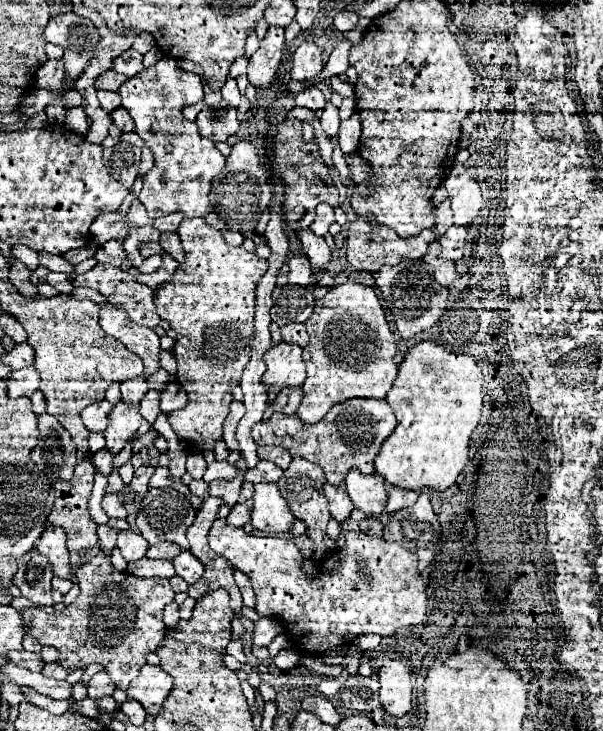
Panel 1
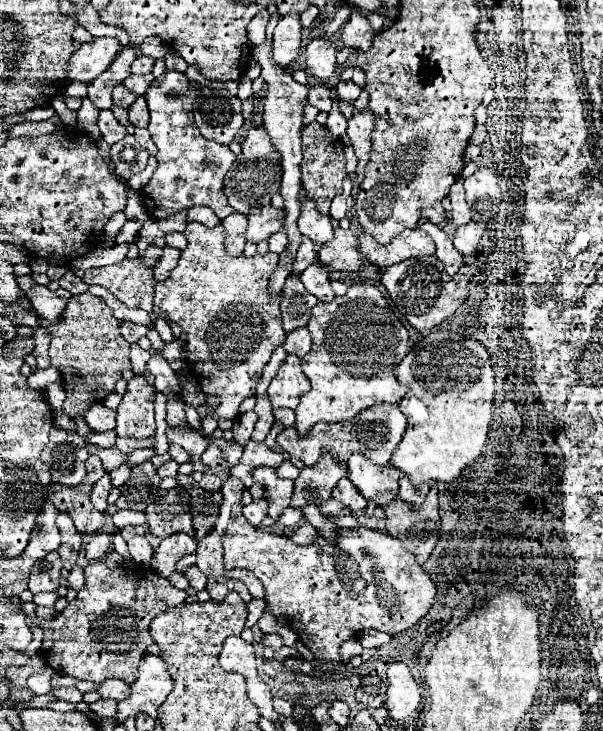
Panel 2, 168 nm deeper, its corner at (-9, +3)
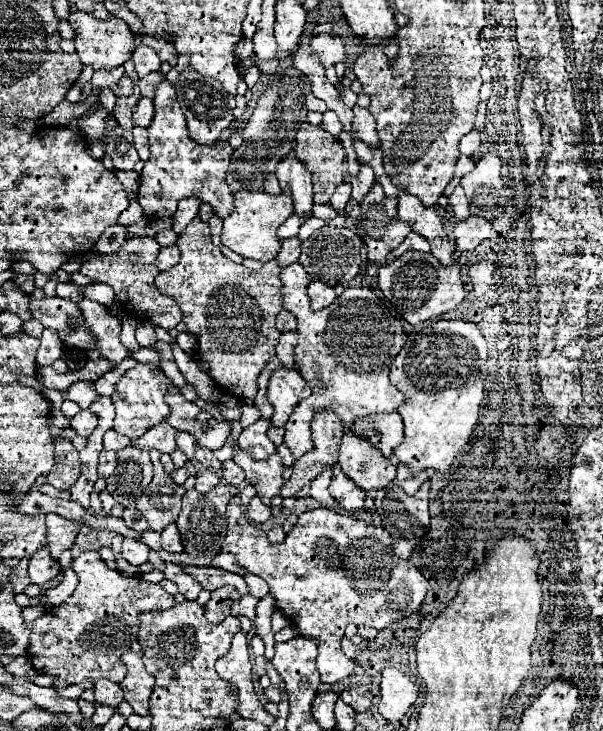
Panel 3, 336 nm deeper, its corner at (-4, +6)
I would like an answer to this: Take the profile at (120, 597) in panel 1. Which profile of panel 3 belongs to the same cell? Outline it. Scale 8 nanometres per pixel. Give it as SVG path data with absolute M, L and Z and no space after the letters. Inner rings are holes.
M85 551L77 559L73 559L73 569L79 575L79 585L73 591L73 595L59 607L53 607L51 611L43 613L39 619L35 619L31 627L31 639L29 639L29 659L33 667L45 675L53 675L57 679L65 679L67 683L81 683L85 679L99 681L109 679L115 683L121 683L125 679L127 669L123 667L121 655L131 649L131 643L137 639L139 629L139 613L151 611L151 609L169 609L175 605L175 597L167 593L161 585L153 585L143 581L141 577L125 577L119 571L109 569L97 551Z

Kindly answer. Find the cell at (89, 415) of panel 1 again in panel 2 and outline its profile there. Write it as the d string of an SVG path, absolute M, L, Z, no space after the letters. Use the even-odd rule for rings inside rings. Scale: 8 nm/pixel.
M94 404L86 414L84 414L86 424L94 432L106 432L116 426L116 410L106 408L104 404Z

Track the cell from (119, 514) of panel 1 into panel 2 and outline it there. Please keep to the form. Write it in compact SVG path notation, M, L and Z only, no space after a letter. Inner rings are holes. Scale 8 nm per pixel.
M118 510L112 516L114 526L124 528L124 526L136 526L136 524L146 524L146 514L144 512L132 512L132 510Z

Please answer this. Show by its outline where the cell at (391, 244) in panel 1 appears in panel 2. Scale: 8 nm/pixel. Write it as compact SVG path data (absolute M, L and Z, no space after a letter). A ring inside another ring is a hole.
M420 228L412 230L404 230L402 234L398 234L388 246L380 246L372 234L368 234L366 230L360 232L358 236L358 246L362 256L380 266L380 268L388 268L392 264L404 262L408 258L416 258L416 256L428 256L434 254L434 242L428 234L424 234Z

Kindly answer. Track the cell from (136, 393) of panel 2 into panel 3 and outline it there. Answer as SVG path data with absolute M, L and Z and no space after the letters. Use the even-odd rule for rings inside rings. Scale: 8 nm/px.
M137 363L133 369L129 369L117 383L115 393L111 395L113 405L115 405L115 431L121 435L127 435L129 439L141 437L145 431L151 427L159 425L169 417L169 407L165 403L165 393L175 391L177 387L169 377L161 371L157 365L143 365Z

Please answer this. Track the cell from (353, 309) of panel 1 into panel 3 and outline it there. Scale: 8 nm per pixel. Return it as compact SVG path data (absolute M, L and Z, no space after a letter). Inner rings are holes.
M298 262L281 269L281 281L283 281L283 309L291 311L297 319L297 333L299 343L295 347L295 371L301 373L301 377L311 385L313 393L309 399L303 399L291 419L285 423L285 445L291 449L293 457L301 457L307 451L311 451L311 419L313 413L319 409L331 409L337 415L343 417L345 423L351 423L355 419L373 415L373 413L391 413L397 411L397 407L403 403L403 393L389 383L389 365L401 351L405 343L405 333L399 323L399 319L393 319L381 299L375 295L373 289L367 287L347 287L341 297L335 299L335 303L321 311L309 309L309 297L307 286L311 281L309 274Z

